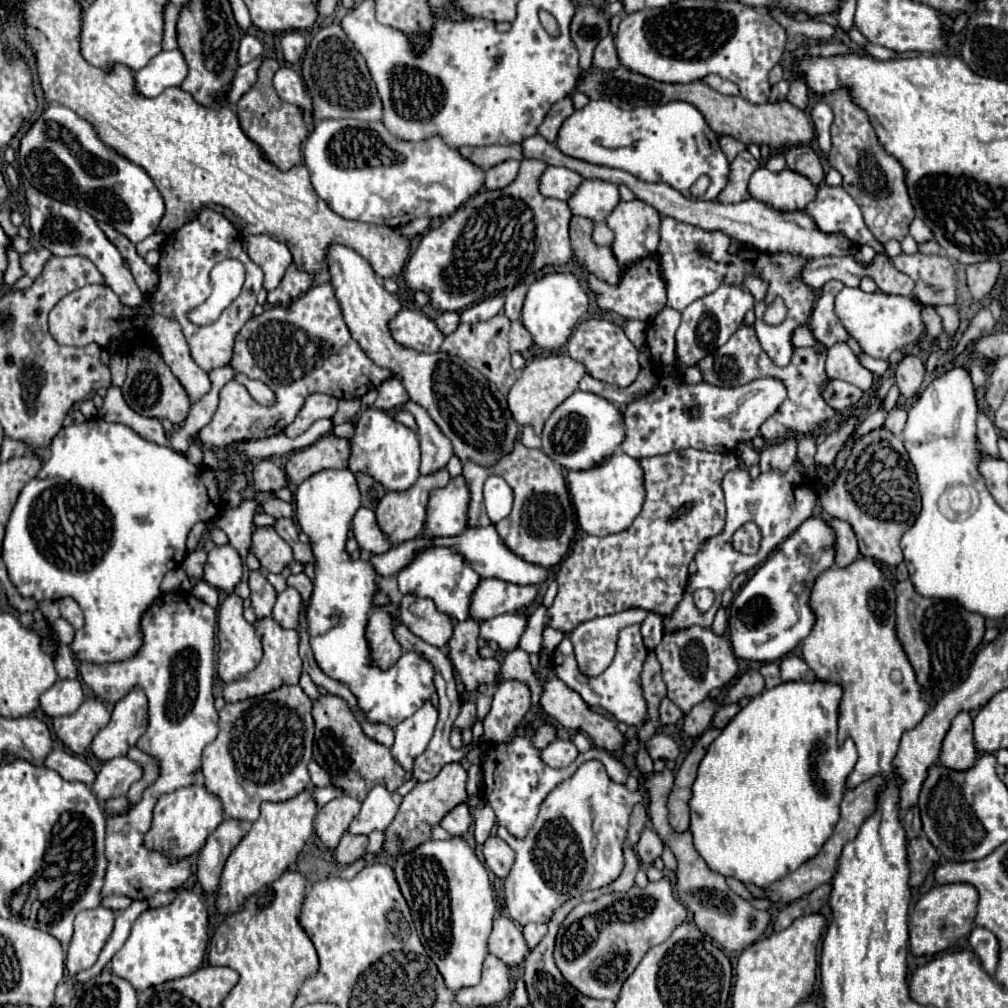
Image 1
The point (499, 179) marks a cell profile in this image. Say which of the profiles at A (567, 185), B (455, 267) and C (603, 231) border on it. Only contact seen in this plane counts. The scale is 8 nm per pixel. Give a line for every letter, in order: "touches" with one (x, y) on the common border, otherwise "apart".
A: apart
B: touches (507, 184)
C: apart

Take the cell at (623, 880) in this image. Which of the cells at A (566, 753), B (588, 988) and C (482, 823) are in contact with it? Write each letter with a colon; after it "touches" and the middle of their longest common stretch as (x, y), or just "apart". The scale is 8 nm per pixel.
A: apart
B: touches (622, 892)
C: apart

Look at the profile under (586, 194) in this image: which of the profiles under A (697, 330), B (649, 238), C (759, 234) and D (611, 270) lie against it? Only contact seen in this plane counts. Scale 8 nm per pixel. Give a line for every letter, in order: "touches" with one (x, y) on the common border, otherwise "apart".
A: apart
B: touches (612, 211)
C: touches (603, 180)
D: touches (585, 217)

